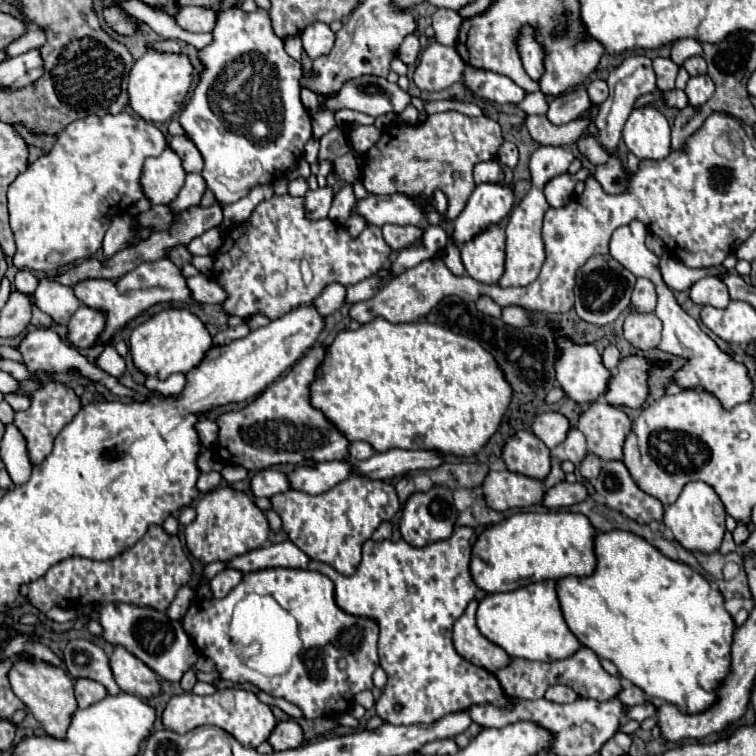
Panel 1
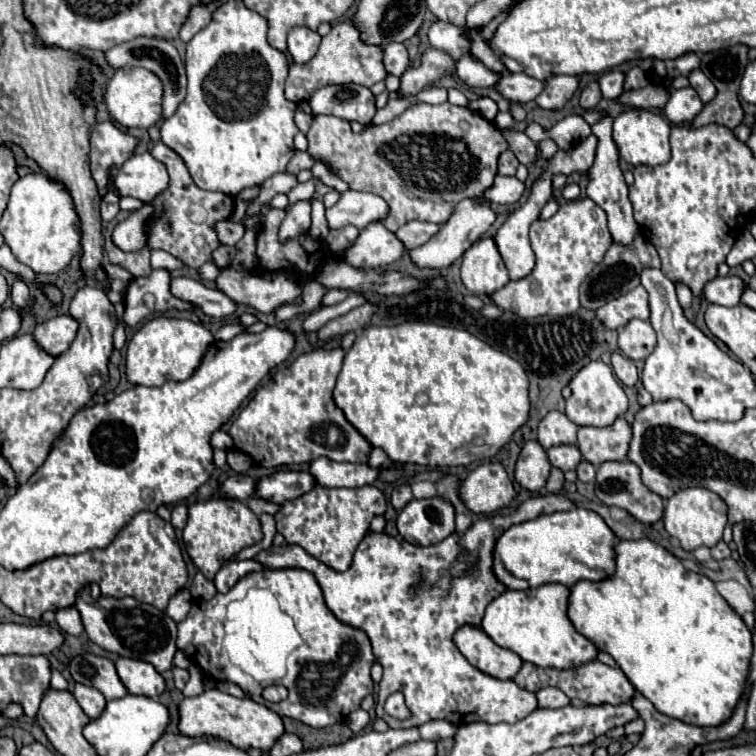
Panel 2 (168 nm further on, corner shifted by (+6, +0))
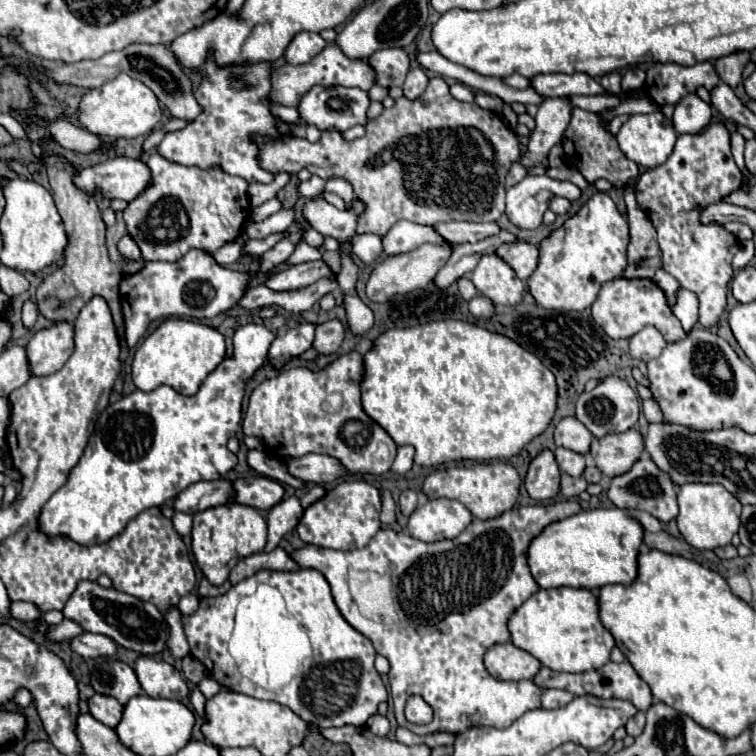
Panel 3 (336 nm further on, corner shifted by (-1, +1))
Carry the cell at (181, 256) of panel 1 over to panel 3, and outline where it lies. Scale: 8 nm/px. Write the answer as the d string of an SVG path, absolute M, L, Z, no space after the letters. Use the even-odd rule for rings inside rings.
M156 152L148 156L146 164L152 182L122 212L126 232L138 244L144 260L176 262L190 248L200 248L212 254L242 234L250 214L248 182L224 174L220 166L210 166L208 170L180 166L164 160Z

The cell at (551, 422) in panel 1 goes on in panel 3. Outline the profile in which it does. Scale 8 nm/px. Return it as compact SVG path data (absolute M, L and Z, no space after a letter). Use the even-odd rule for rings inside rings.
M568 416L568 418L562 418L554 430L554 440L556 440L556 446L562 446L562 448L568 448L568 450L574 450L578 454L588 454L590 452L590 442L592 442L592 434L590 430L578 422L576 418Z

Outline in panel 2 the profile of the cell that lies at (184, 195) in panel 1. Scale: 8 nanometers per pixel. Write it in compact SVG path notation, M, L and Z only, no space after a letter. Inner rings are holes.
M143 205L127 219L117 223L113 231L113 243L121 251L139 251L141 247L145 247L145 219L149 219L149 215L153 215L153 207Z

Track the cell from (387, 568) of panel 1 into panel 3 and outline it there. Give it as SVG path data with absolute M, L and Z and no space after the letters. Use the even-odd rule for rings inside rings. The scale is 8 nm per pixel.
M576 500L548 506L520 506L492 520L474 520L460 536L432 544L420 542L406 532L384 528L364 550L342 552L308 544L302 550L294 550L292 558L302 568L316 568L328 578L342 616L374 644L378 654L390 660L388 680L396 720L402 728L414 734L450 732L454 736L472 726L508 728L524 712L540 708L542 688L531 680L492 678L484 672L484 654L490 646L510 640L508 618L540 590L528 570L528 542L532 542L544 526L578 514L580 510ZM352 554L370 554L370 558L360 558L360 568L386 574L384 586L390 586L390 600L372 596L370 608L358 610L348 588L350 568L354 564ZM444 614L447 615L444 617ZM372 618L380 618L380 622ZM440 618L443 619L440 621ZM384 622L400 622L404 628ZM436 626L439 630L428 634L428 630L436 630ZM404 630L420 630L420 634L426 636ZM412 694L420 694L434 708L434 720L430 724L416 726L404 718L404 706Z

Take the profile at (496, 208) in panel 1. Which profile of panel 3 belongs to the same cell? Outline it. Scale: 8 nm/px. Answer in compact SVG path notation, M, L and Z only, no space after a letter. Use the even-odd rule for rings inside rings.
M424 244L424 246L420 246L420 248L416 248L416 250L408 252L408 254L396 254L392 258L386 256L370 272L370 278L366 282L366 296L372 302L388 302L396 294L408 294L408 292L426 288L434 280L436 272L446 264L450 254L452 254L450 244L444 244L444 246Z

